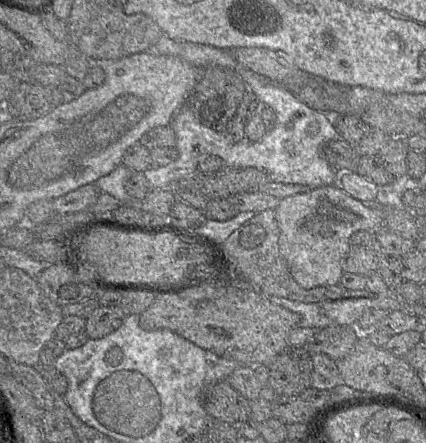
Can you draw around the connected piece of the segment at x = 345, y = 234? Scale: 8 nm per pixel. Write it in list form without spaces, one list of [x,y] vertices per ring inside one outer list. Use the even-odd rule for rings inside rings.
[[[332,184],[280,199],[275,211],[279,225],[279,249],[295,281],[305,289],[338,285],[343,275],[343,258],[350,249],[351,236],[360,230],[376,231],[382,226],[382,205],[364,203]]]

